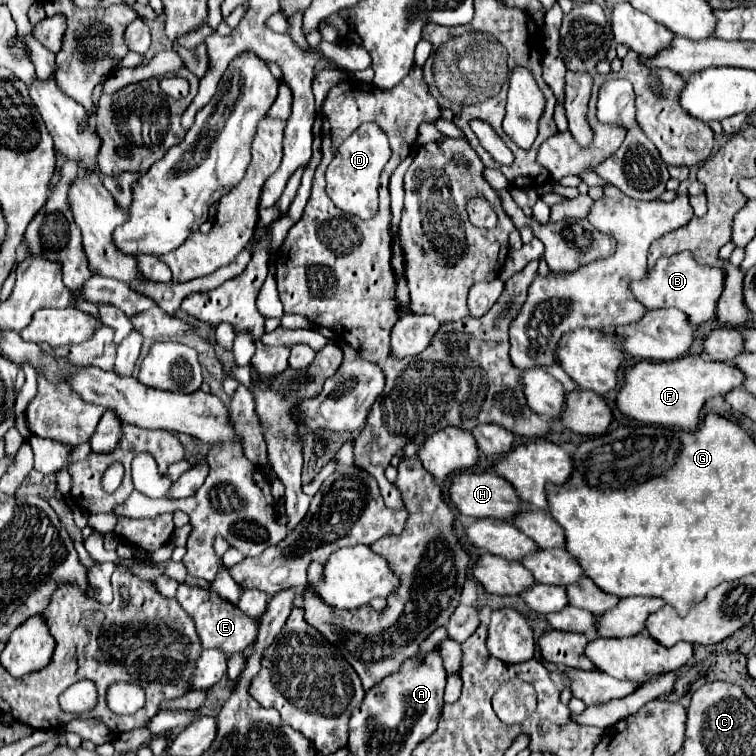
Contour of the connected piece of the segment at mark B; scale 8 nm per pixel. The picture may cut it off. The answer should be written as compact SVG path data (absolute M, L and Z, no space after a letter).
M690 254L660 258L660 262L656 262L656 266L646 272L646 278L630 284L630 290L640 304L644 304L650 310L674 306L686 314L692 326L698 326L714 316L716 298L720 298L722 288L724 288L724 270L720 270L718 266L696 266Z

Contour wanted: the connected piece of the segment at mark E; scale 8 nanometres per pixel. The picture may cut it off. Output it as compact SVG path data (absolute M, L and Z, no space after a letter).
M180 584L178 592L176 592L176 600L188 612L188 616L194 620L194 626L196 626L196 632L200 636L200 644L202 644L204 650L218 648L218 650L224 652L226 658L230 658L232 654L242 652L248 644L254 642L254 638L256 638L256 620L246 616L244 612L240 612L228 600L222 600L214 590L210 590L210 588L204 590L204 588L198 588L198 586Z

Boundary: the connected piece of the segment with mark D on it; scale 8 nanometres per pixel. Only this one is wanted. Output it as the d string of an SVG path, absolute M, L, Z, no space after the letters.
M362 124L336 152L326 170L326 192L343 212L368 220L378 206L378 178L391 156L388 136L376 124Z

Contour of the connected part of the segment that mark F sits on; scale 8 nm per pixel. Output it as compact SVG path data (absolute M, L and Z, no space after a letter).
M690 354L670 362L636 362L624 374L624 384L618 390L616 406L622 414L662 426L678 426L684 430L694 430L698 426L698 416L704 406L704 400L712 396L724 396L732 388L740 388L744 374L736 370L730 362L704 360L702 356Z

